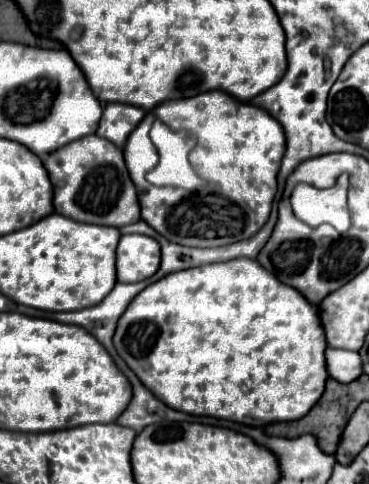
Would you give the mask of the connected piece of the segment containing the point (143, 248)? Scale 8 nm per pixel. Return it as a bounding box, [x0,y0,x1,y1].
[117,234,161,282]

